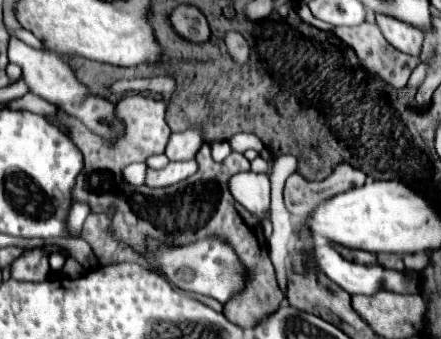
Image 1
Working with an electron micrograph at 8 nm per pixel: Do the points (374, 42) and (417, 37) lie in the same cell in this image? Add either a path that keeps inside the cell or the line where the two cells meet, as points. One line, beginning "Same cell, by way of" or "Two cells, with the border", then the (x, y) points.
Two cells, with the border (374, 21), (381, 29), (385, 40), (394, 49), (403, 52), (403, 54), (419, 58)

